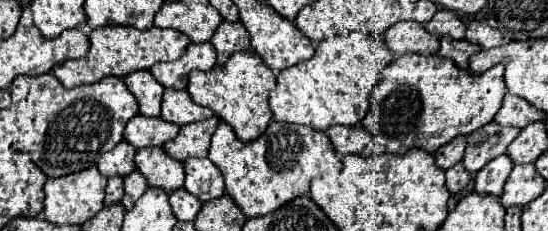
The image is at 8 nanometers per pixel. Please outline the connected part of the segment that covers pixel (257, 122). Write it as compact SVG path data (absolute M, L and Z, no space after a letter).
M241 51L231 55L223 65L215 65L211 71L193 71L189 75L187 93L197 105L209 107L223 123L231 125L241 141L253 141L265 133L273 113L269 109L269 91L273 89L275 73L253 51Z

